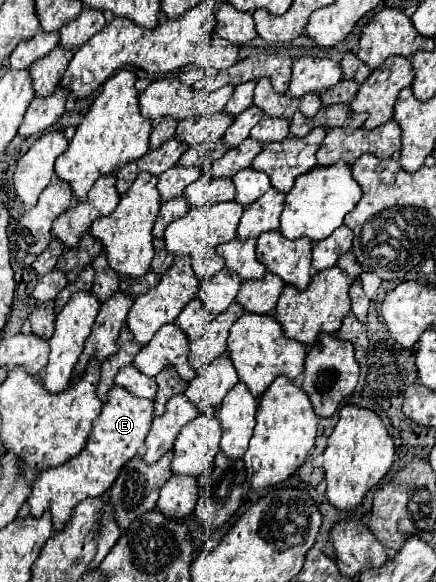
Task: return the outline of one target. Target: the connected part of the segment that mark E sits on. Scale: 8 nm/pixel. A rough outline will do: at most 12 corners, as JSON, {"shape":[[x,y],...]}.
{"shape":[[113,386],[83,452],[37,474],[31,514],[61,532],[139,454],[153,400]]}

